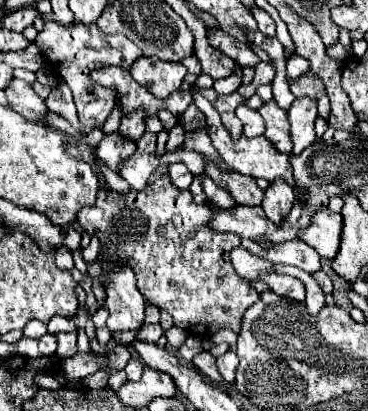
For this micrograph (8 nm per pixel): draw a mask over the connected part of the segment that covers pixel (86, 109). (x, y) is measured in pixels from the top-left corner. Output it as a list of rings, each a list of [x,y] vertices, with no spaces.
[[[47,20],[45,28],[35,38],[35,46],[49,60],[49,64],[51,64],[49,70],[55,76],[59,76],[65,84],[69,84],[69,88],[73,92],[75,106],[77,106],[79,122],[85,128],[103,124],[109,118],[109,114],[115,106],[115,96],[117,96],[117,92],[113,92],[113,88],[105,88],[105,86],[97,84],[91,78],[91,72],[97,68],[105,68],[105,66],[121,66],[121,68],[129,70],[133,66],[133,62],[143,56],[143,52],[131,40],[125,40],[123,34],[105,36],[97,28],[97,24],[85,26],[79,22],[57,24],[53,20]]]

